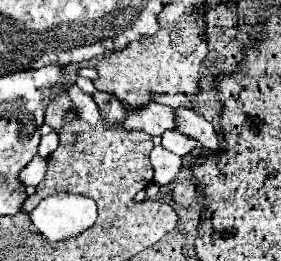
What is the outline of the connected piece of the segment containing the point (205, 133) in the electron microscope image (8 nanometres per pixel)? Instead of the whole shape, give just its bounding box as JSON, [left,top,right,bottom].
[173,107,219,151]

